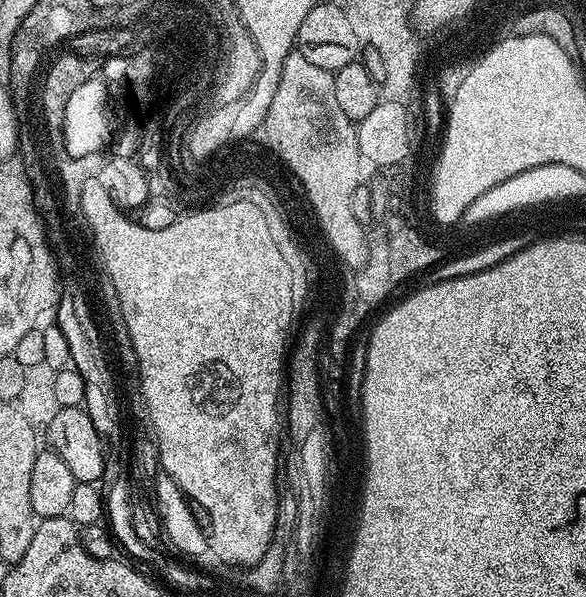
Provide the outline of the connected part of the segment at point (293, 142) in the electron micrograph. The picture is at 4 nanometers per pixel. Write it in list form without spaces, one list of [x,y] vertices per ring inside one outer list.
[[[292,53],[284,60],[284,68],[280,68],[280,84],[276,88],[276,97],[268,108],[268,116],[264,116],[264,124],[260,138],[267,142],[271,155],[277,156],[281,163],[299,178],[304,192],[308,196],[309,205],[322,214],[322,224],[329,234],[332,244],[338,247],[339,253],[347,258],[346,262],[362,262],[362,254],[371,248],[366,240],[367,227],[356,220],[352,213],[352,196],[363,181],[364,163],[358,147],[358,131],[355,123],[344,116],[340,104],[336,101],[336,84],[334,71],[319,68],[300,53]]]

